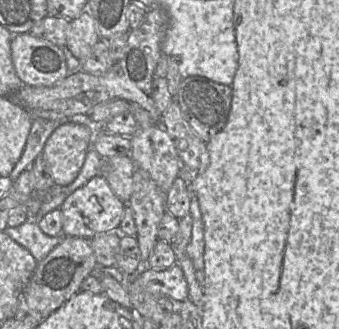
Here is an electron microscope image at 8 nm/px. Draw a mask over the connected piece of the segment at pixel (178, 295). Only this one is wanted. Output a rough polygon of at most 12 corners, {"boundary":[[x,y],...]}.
{"boundary":[[178,264],[147,268],[131,280],[176,304],[188,298]]}

